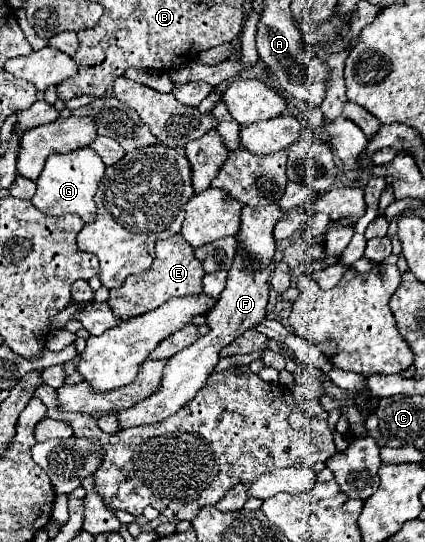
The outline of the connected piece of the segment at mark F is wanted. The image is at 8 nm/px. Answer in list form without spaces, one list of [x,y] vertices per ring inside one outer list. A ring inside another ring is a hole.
[[[238,247],[238,257],[234,257],[234,263],[228,271],[226,289],[222,291],[222,295],[220,295],[216,307],[210,311],[210,315],[206,315],[208,333],[204,337],[198,337],[184,351],[180,351],[168,359],[168,365],[164,369],[164,377],[162,377],[162,385],[154,395],[136,403],[130,409],[118,411],[120,427],[134,427],[134,425],[148,425],[148,423],[164,421],[166,417],[174,415],[174,411],[184,407],[190,399],[194,399],[194,395],[202,389],[202,385],[210,377],[214,365],[218,363],[220,349],[226,347],[228,343],[232,343],[236,337],[240,337],[246,329],[262,323],[262,319],[266,317],[268,279],[270,279],[270,267],[266,267],[266,271],[250,271],[250,267],[246,267],[246,259],[242,259],[242,247]]]

